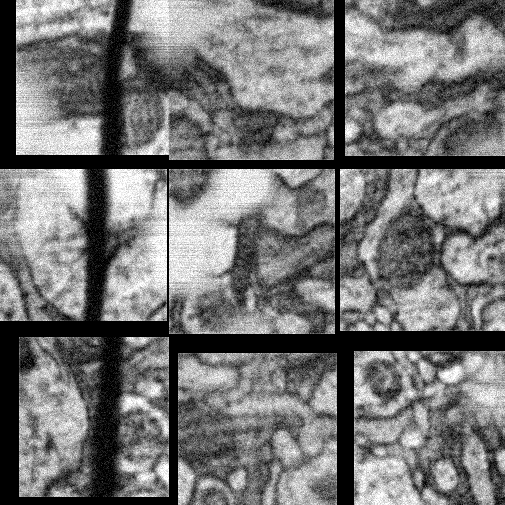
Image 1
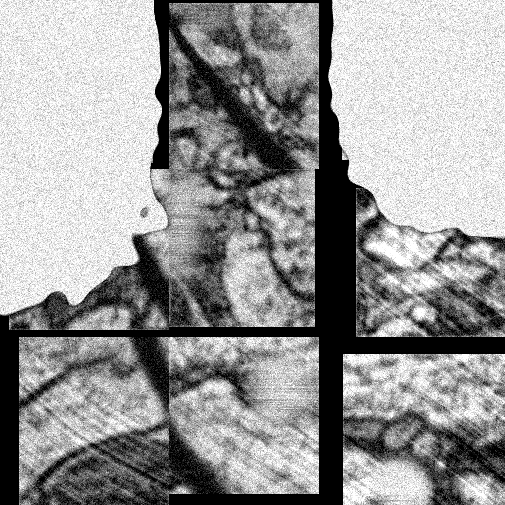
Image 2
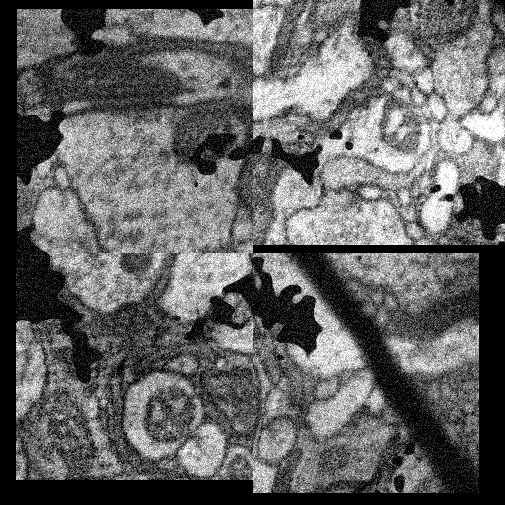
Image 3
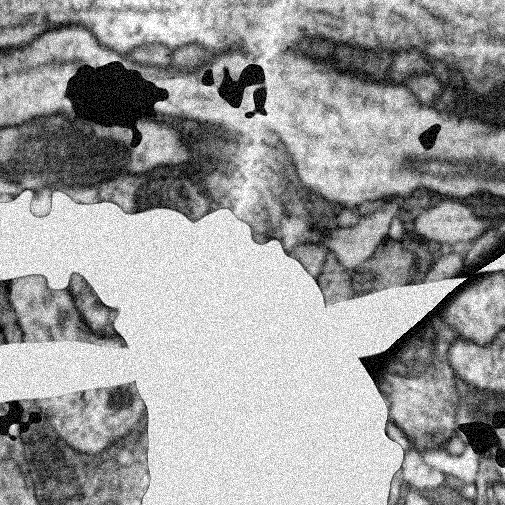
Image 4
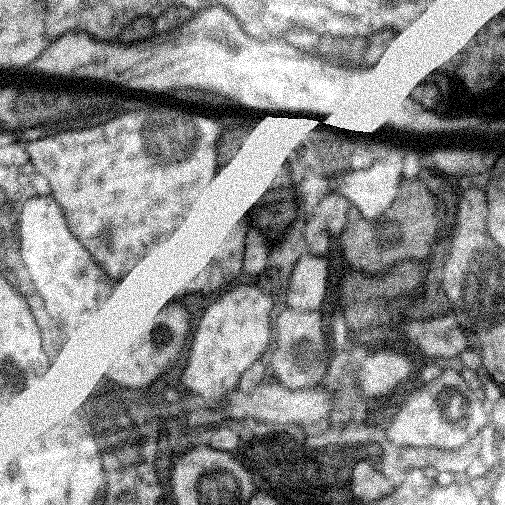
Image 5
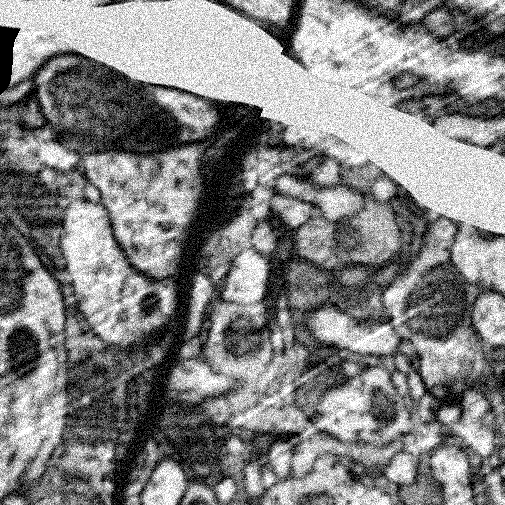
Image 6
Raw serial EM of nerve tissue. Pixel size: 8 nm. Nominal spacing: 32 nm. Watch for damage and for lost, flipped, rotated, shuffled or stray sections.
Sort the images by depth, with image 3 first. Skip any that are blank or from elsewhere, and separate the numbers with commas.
3, 4, 5, 1, 6, 2

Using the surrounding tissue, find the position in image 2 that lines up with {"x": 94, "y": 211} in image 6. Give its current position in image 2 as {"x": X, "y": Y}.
{"x": 254, "y": 240}

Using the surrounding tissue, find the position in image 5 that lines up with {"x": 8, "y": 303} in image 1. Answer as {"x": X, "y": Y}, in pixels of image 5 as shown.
{"x": 25, "y": 338}

